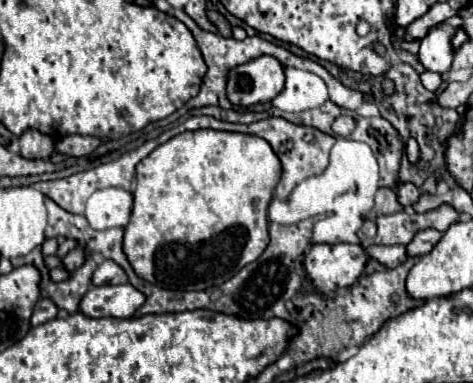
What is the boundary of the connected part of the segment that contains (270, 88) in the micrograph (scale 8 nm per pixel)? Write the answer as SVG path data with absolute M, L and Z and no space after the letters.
M259 56L245 64L231 68L231 84L227 84L227 98L233 106L253 106L271 102L285 84L283 66L273 56Z

